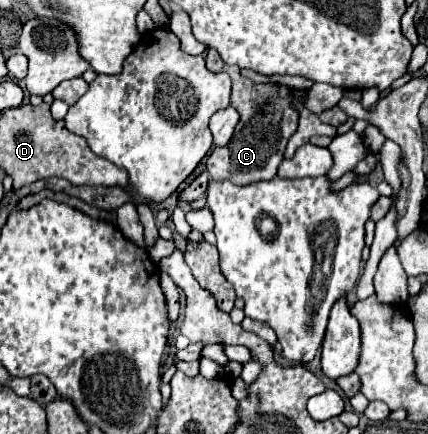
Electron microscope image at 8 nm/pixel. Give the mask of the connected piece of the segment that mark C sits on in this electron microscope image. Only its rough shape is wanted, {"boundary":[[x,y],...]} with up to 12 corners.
{"boundary":[[207,50],[233,80],[239,130],[213,148],[213,180],[271,180],[297,130],[289,88],[253,84]]}

